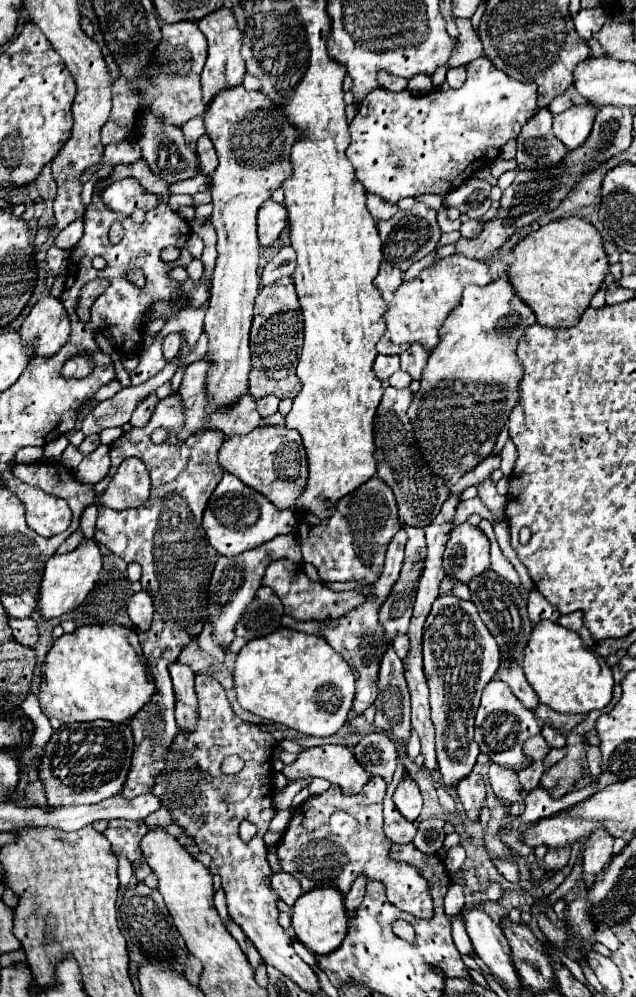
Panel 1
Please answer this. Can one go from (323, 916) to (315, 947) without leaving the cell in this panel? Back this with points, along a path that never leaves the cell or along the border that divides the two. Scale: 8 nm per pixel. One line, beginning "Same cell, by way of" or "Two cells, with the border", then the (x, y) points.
Same cell, by way of (317, 932)

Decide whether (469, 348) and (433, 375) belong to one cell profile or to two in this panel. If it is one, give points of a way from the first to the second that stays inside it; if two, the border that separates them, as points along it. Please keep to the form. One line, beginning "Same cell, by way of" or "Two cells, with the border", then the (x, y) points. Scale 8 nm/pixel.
Same cell, by way of (452, 364)

